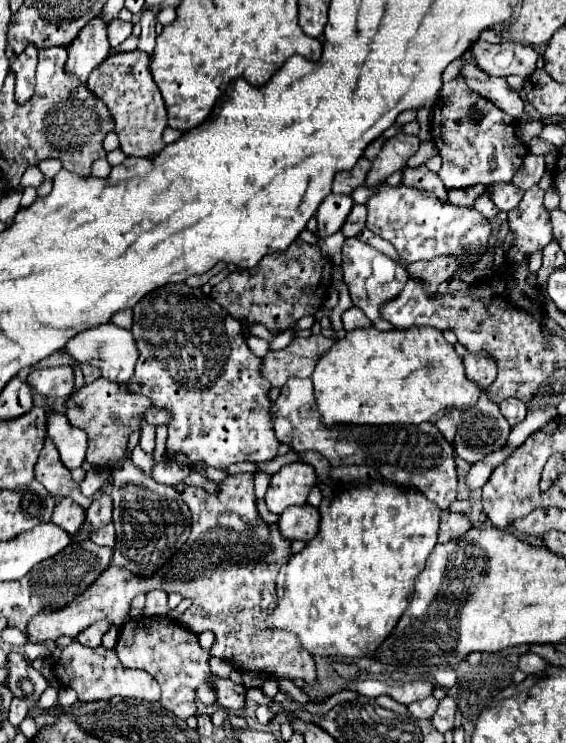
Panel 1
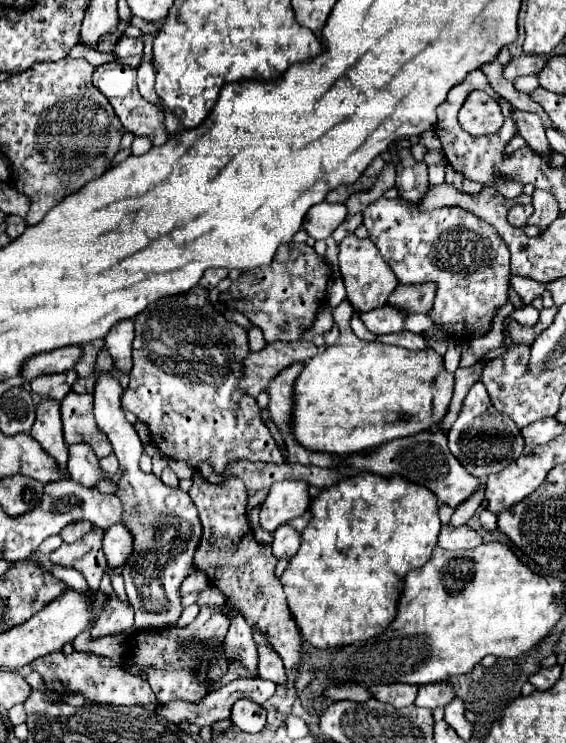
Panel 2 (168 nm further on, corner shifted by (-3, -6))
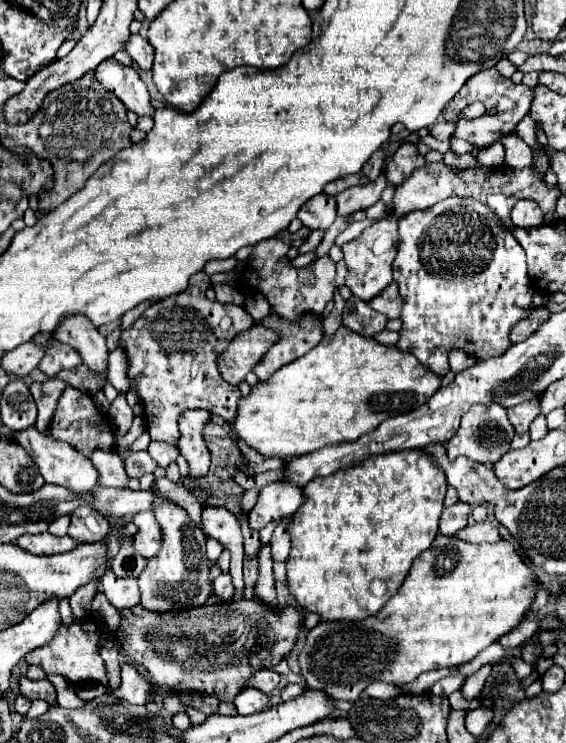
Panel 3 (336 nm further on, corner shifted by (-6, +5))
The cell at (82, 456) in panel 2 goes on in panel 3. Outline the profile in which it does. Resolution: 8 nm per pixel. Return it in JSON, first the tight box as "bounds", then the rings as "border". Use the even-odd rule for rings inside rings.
{"bounds":[90,449,128,487],"border":[[[94,449],[94,453],[90,455],[90,461],[100,473],[100,479],[98,479],[100,485],[104,485],[104,487],[126,487],[128,475],[124,471],[122,459],[114,451]]]}

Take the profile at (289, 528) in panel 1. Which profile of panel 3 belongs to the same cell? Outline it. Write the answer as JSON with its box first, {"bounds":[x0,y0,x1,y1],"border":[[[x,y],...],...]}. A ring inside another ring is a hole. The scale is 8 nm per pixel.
{"bounds":[270,523,290,561],"border":[[[280,523],[274,529],[274,535],[270,539],[270,547],[272,547],[272,559],[274,561],[286,561],[288,559],[288,553],[290,553],[290,535],[288,535],[284,523]]]}

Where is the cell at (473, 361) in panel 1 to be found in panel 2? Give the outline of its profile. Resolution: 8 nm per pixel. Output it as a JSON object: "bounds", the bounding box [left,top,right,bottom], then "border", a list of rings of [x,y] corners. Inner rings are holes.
{"bounds":[447,382,525,480],"border":[[[477,382],[469,390],[467,398],[463,400],[463,408],[455,424],[451,426],[447,438],[449,438],[449,450],[453,452],[453,456],[473,476],[479,476],[481,480],[487,480],[489,474],[495,474],[503,470],[511,460],[517,460],[525,446],[519,428],[515,428],[515,424],[511,422],[501,422],[501,414],[495,412],[495,408],[491,406],[487,390],[483,388],[481,382]]]}

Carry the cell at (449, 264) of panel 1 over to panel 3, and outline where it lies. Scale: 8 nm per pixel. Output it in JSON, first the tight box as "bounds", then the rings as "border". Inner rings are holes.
{"bounds":[370,285,402,319],"border":[[[388,285],[386,291],[382,291],[378,297],[374,297],[374,301],[370,301],[370,307],[390,319],[396,319],[402,311],[402,297],[398,293],[398,285]]]}

